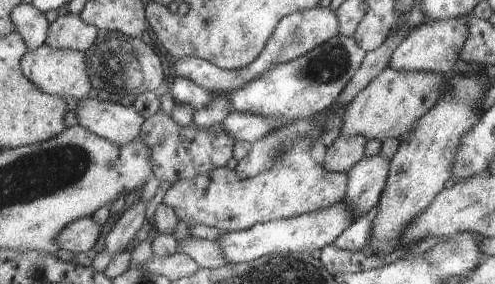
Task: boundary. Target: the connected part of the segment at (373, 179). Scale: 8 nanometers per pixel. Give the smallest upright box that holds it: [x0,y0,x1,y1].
[343,154,389,217]

